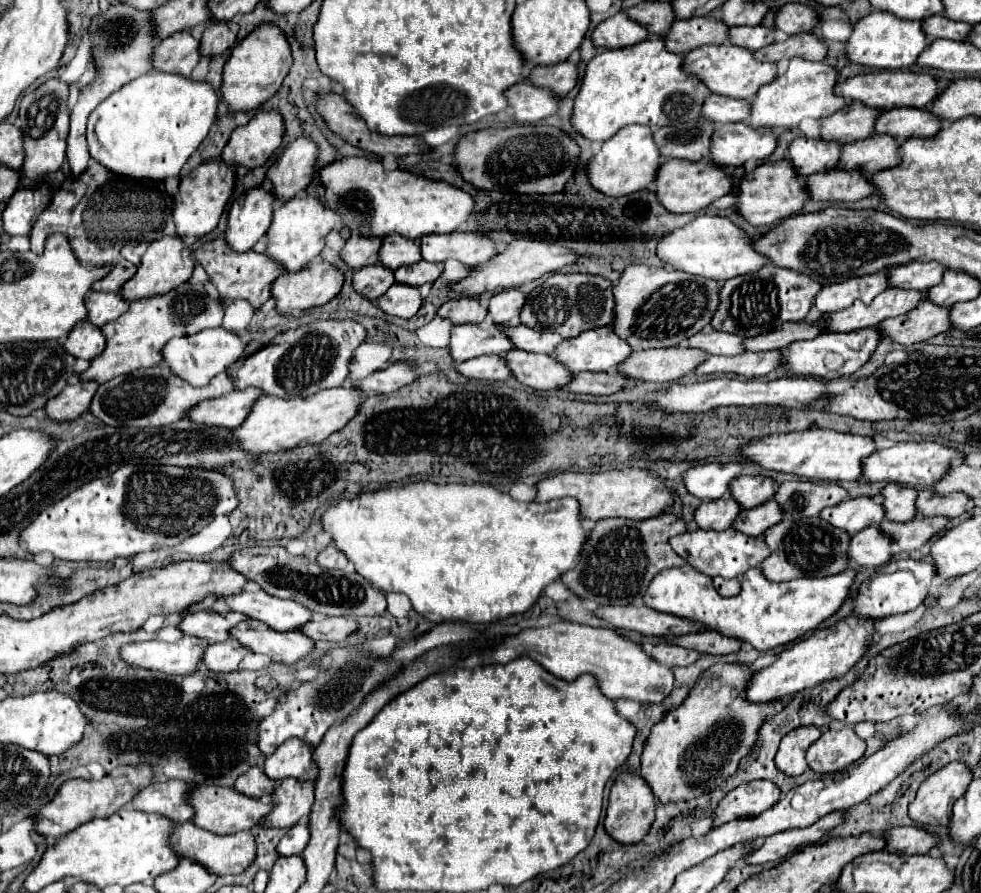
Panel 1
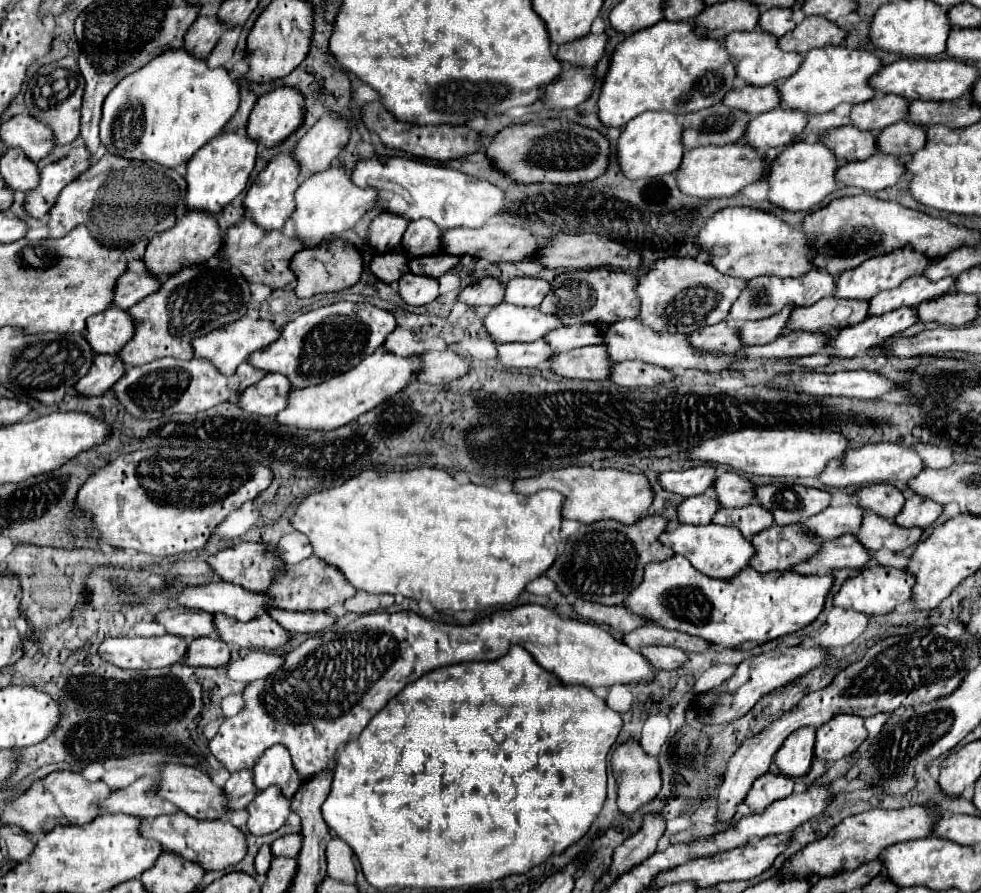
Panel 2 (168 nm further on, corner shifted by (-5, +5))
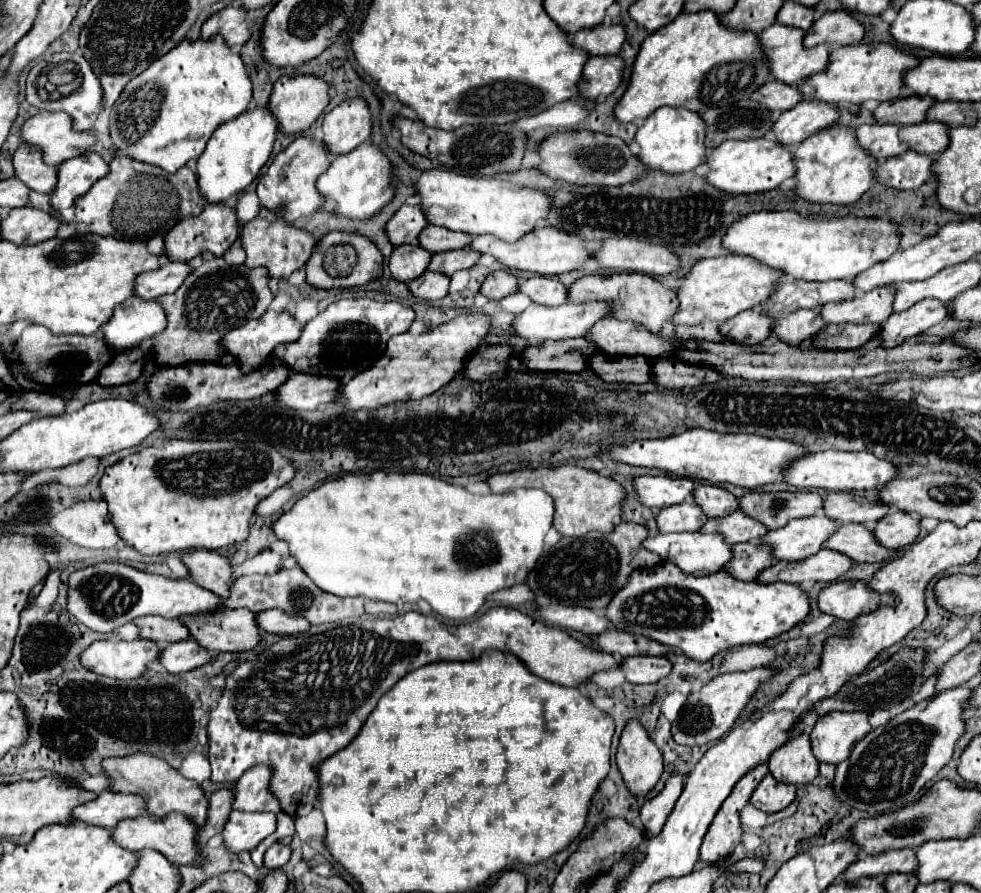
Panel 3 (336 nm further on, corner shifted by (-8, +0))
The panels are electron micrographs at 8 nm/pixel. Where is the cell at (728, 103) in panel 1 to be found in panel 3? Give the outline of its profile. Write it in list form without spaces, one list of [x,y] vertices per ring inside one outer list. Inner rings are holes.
[[[771,79],[765,83],[765,87],[759,87],[753,93],[753,99],[769,111],[785,111],[803,101],[803,95],[797,91],[797,87],[781,83],[779,79]]]

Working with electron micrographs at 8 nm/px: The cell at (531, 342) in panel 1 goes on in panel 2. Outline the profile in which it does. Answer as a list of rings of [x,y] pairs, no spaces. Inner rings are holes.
[[[574,324],[574,326],[550,330],[550,334],[546,334],[544,342],[554,352],[562,352],[562,350],[582,348],[588,344],[602,344],[602,336],[594,324]]]

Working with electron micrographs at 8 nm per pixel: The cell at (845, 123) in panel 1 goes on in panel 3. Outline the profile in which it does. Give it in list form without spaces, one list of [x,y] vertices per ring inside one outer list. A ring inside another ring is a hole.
[[[899,97],[893,101],[883,101],[875,109],[877,123],[899,123],[899,125],[915,125],[925,121],[929,107],[935,99],[929,97]]]

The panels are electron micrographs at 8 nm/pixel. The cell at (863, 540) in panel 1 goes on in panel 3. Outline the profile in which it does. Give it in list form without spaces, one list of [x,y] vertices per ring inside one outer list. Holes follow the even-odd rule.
[[[821,549],[817,555],[811,555],[809,559],[801,559],[797,563],[781,563],[763,569],[757,575],[759,583],[773,583],[773,581],[785,581],[785,583],[801,583],[801,581],[819,581],[819,583],[831,583],[843,573],[853,567],[851,559],[845,559],[845,555],[829,549]]]

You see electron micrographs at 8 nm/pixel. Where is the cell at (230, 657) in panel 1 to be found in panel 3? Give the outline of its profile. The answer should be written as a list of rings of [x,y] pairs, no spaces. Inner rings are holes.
[[[193,639],[169,643],[167,647],[161,649],[161,659],[157,659],[157,663],[161,663],[169,673],[185,673],[209,661],[211,661],[211,653],[205,651]]]

